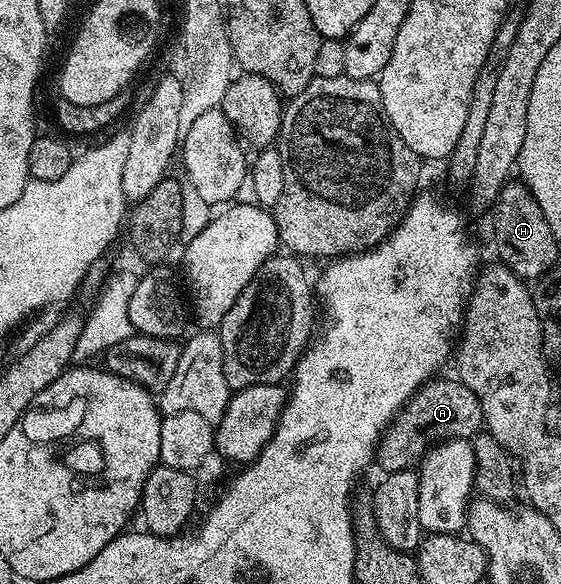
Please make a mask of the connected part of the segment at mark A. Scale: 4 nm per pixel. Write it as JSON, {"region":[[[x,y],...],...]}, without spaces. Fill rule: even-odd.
{"region":[[[433,378],[423,384],[382,433],[374,457],[375,463],[380,463],[381,473],[415,469],[432,445],[442,440],[468,440],[484,428],[482,406],[474,390],[459,378],[440,379]]]}

